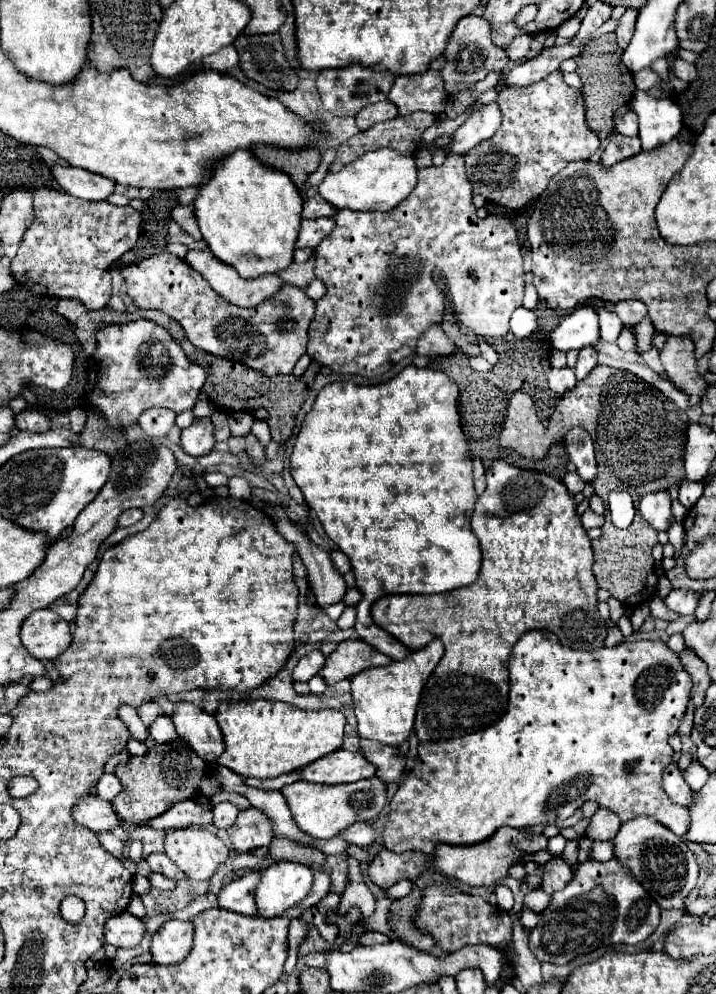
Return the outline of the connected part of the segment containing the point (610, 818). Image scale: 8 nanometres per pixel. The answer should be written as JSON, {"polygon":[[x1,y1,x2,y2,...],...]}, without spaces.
{"polygon":[[597,809,597,813,589,819,589,825,583,837,591,841,611,841,617,835,619,827,621,827,621,821,613,811]]}

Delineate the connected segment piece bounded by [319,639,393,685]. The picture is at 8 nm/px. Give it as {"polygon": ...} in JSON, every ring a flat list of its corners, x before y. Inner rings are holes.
{"polygon":[[343,641,337,645,337,649,327,657,325,667,321,669,321,677,325,679,327,685,333,685,343,679,351,679,353,675,361,673,363,669,369,667,381,667,389,665,393,659,379,653,365,641]]}

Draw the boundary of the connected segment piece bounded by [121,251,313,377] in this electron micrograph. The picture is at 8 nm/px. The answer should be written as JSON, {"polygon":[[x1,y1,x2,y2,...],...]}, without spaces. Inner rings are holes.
{"polygon":[[163,251,157,255,151,255,135,265,123,267,121,275,125,277,127,289,129,289,129,297,135,301,137,307,141,309,159,309,163,313,167,313,169,317,173,317,175,321,181,323,181,327,187,333,187,339,197,347,203,349,207,353,249,365,265,375,287,375,293,371,295,363,299,361,299,357,305,353,307,347,307,329,313,317,313,301,295,285,283,285,271,299,267,299,267,303,261,303,259,307,235,307,229,301,225,301,221,295,217,295,211,285,197,273,193,271,183,259,179,259,177,255],[285,321,293,321,295,327,289,331,281,329,281,323]]}

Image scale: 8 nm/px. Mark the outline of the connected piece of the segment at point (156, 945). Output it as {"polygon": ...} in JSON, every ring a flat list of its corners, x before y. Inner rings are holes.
{"polygon":[[167,921,151,937,153,963,173,965,187,957,193,945,193,923,191,921]]}

